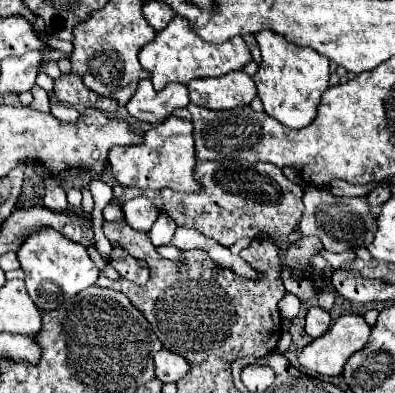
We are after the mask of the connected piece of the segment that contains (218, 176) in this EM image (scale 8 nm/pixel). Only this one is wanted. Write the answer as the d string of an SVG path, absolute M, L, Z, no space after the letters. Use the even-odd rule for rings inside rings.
M200 160L194 168L194 176L198 184L202 184L202 192L180 194L162 190L164 210L176 220L176 224L196 228L204 236L214 238L224 246L232 246L244 236L276 238L290 234L302 218L302 184L290 182L274 164L252 164L246 160ZM168 204L172 204L174 210L166 208Z

